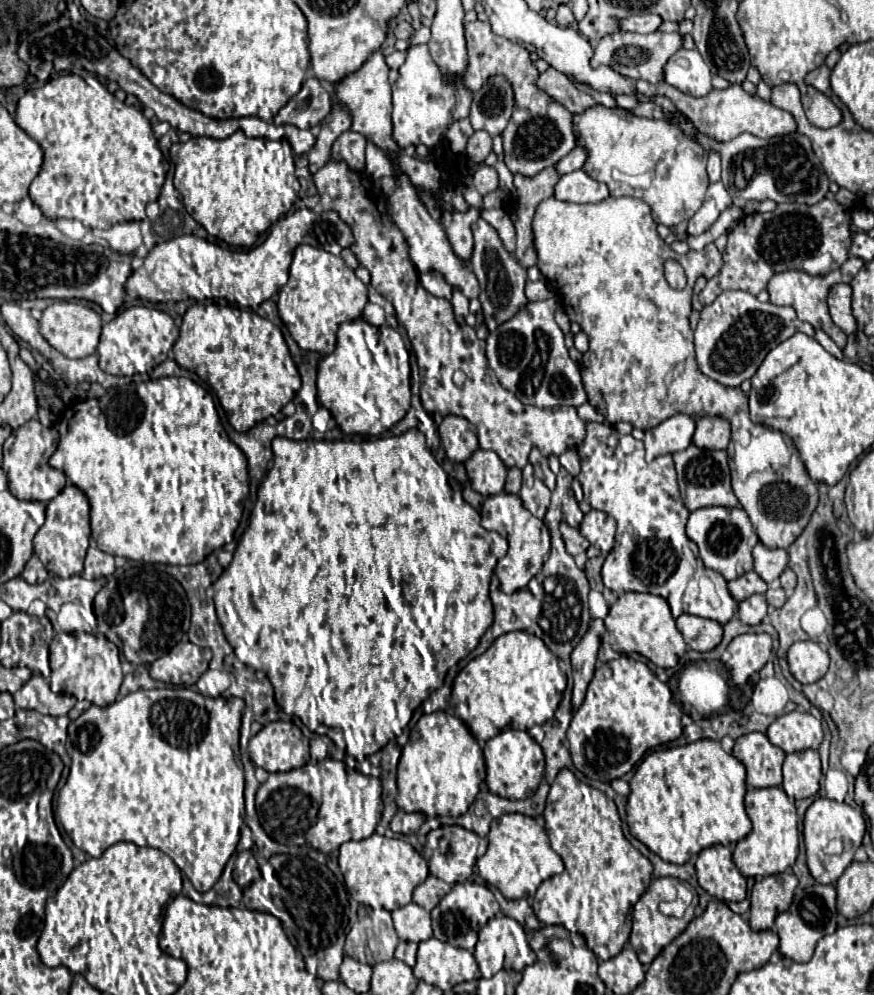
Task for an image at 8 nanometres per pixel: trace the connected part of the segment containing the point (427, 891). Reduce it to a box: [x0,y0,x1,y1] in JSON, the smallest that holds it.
[413,875,451,911]

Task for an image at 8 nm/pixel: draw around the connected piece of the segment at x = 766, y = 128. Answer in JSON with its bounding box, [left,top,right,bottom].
[635,81,797,143]

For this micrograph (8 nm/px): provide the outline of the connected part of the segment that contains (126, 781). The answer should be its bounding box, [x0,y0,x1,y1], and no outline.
[55,687,245,893]

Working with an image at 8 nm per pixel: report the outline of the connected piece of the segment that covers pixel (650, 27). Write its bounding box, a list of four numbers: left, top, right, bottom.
[619,15,661,33]

